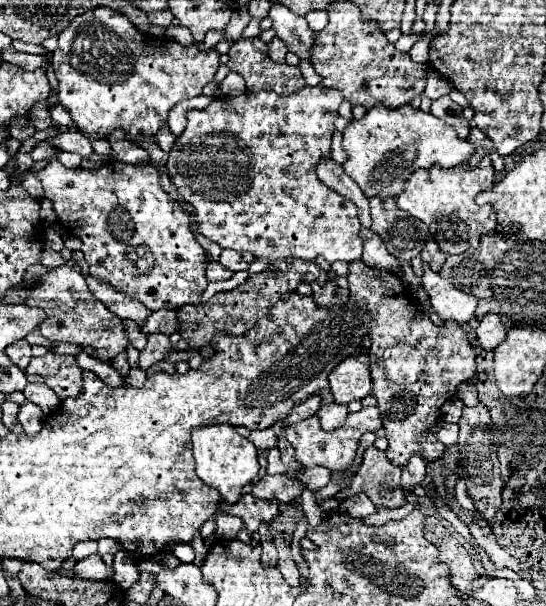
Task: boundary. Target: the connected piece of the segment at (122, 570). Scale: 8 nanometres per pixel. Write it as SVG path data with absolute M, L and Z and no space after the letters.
M119 550L115 554L115 582L117 586L121 586L123 590L127 590L133 582L139 580L139 570L135 566L135 562L129 558L129 554L125 550Z

